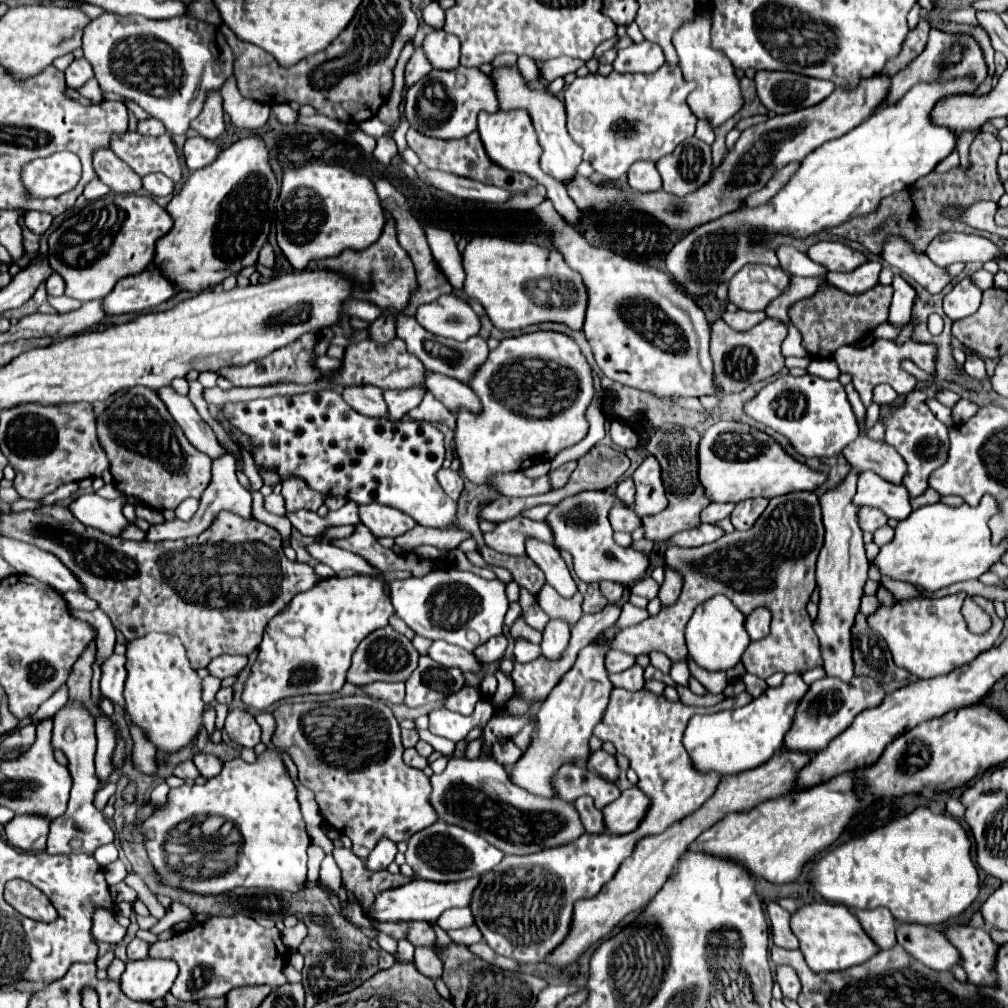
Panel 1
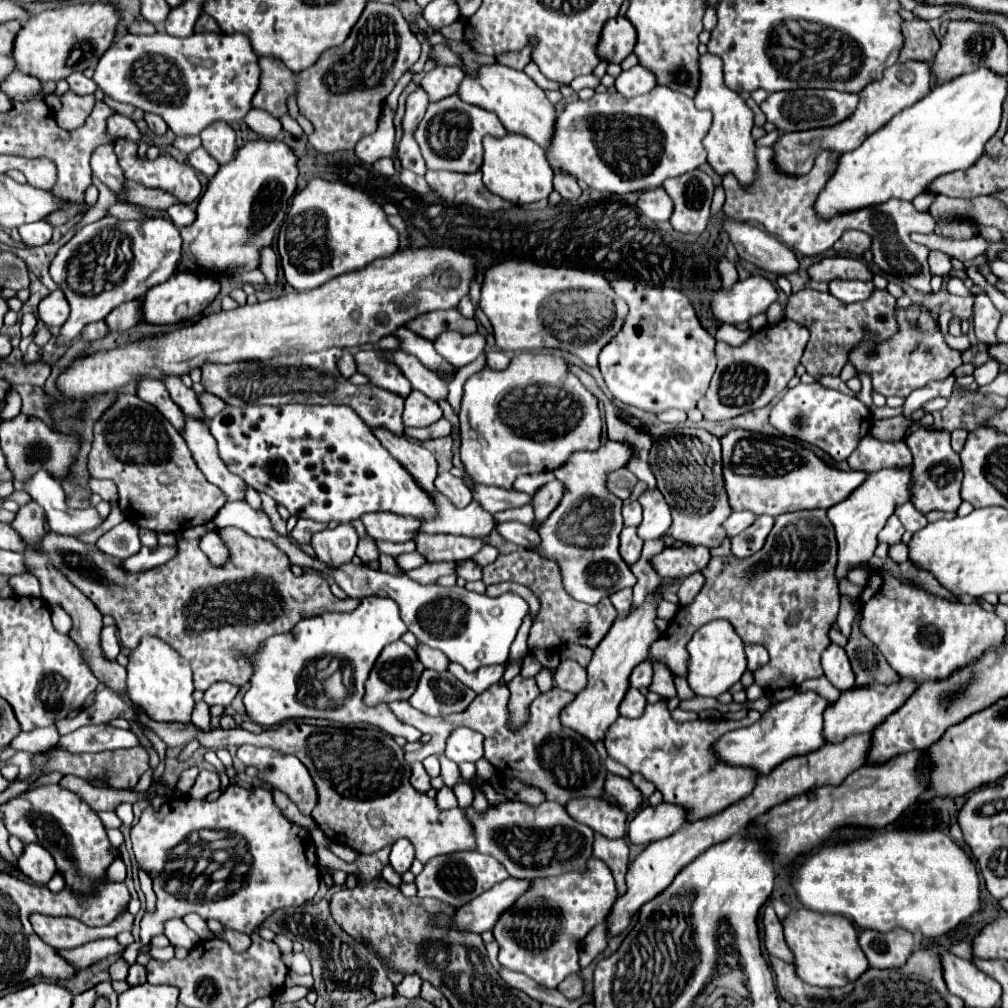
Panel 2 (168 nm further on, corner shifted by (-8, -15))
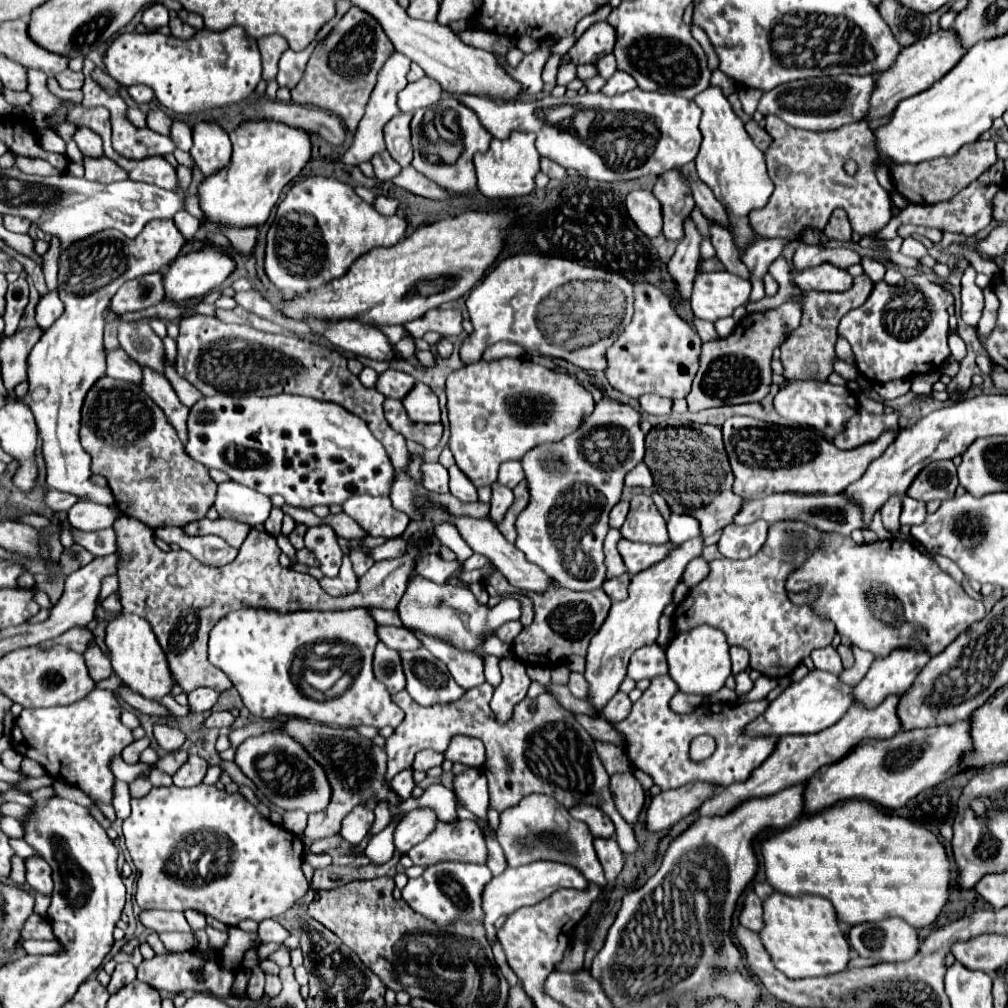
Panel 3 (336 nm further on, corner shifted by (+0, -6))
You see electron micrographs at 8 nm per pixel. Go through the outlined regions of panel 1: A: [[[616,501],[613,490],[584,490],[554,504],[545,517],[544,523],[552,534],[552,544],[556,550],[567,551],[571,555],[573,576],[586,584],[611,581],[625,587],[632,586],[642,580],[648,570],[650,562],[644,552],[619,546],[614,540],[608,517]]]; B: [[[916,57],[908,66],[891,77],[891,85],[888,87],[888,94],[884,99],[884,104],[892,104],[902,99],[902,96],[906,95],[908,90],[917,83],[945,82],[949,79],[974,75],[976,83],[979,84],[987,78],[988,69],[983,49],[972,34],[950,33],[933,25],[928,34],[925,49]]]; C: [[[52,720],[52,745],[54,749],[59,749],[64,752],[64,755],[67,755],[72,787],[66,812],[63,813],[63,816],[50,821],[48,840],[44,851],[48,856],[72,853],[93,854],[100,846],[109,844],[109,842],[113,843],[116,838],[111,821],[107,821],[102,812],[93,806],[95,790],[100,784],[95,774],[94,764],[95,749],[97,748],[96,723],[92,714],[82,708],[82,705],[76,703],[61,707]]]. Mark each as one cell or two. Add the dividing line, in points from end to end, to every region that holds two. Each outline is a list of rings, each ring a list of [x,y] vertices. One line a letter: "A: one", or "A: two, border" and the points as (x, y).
A: one
B: one
C: one

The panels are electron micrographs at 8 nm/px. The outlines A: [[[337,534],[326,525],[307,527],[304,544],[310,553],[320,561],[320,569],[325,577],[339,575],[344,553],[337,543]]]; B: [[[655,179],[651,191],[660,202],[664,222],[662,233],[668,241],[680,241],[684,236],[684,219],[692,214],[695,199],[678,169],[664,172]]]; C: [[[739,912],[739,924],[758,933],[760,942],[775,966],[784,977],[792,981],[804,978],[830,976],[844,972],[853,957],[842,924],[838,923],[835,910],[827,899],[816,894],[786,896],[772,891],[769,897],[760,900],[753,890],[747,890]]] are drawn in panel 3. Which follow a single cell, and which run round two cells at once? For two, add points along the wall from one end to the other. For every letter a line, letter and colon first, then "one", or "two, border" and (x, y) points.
A: one
B: one
C: two, border (762, 901), (762, 924), (758, 932)

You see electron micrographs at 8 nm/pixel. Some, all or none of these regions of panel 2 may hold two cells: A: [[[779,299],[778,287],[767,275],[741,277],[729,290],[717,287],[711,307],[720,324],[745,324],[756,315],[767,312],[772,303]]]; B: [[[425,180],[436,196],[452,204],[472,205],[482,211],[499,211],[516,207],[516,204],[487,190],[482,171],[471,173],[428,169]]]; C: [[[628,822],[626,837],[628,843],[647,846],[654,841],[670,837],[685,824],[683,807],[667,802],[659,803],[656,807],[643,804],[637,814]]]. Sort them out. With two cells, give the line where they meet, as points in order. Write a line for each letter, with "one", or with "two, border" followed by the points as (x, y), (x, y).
A: one
B: one
C: one

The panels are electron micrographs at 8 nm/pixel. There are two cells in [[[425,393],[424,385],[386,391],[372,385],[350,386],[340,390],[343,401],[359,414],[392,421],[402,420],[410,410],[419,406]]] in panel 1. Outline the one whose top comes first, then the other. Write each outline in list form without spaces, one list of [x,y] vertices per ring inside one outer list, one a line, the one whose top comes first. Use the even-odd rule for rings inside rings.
[[[372,385],[350,386],[340,390],[343,401],[353,410],[370,418],[390,419],[383,391]]]
[[[424,385],[383,391],[390,419],[392,421],[402,420],[401,418],[407,415],[410,410],[421,404],[425,393]]]

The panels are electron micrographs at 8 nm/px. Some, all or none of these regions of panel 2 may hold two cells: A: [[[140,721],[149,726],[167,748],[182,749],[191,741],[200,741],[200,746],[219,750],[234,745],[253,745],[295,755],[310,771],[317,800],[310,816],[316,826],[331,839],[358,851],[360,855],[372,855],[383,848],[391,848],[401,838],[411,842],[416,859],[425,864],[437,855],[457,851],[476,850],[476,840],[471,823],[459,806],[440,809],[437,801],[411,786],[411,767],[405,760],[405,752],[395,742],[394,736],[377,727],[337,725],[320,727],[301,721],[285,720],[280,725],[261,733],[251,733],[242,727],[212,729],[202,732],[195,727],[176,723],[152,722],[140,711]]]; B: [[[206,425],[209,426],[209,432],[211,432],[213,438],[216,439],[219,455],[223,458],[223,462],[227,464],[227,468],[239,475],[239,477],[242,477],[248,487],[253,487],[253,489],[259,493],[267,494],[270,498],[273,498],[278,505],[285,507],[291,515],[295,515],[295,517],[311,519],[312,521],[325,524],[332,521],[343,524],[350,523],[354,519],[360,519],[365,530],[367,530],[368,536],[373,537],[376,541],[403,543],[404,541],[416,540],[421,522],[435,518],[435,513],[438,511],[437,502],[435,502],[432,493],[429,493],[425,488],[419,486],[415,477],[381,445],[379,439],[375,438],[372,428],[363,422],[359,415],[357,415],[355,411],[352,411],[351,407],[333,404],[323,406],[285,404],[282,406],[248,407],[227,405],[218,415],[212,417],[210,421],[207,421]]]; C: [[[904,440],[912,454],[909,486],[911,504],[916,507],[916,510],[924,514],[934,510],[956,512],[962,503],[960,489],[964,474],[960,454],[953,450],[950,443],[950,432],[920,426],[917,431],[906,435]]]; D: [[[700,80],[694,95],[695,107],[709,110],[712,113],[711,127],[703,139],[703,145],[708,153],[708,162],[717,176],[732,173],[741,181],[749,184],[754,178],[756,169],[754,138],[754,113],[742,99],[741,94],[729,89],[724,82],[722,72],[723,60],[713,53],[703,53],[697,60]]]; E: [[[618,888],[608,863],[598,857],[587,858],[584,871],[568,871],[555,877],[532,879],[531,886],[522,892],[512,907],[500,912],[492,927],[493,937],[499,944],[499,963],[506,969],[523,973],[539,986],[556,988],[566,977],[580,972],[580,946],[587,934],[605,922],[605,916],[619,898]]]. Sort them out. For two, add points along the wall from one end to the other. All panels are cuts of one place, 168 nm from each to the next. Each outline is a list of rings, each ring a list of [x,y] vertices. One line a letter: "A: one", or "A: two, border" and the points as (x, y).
A: one
B: two, border (360, 518), (367, 512), (383, 510), (413, 517), (420, 522)
C: one
D: one
E: one

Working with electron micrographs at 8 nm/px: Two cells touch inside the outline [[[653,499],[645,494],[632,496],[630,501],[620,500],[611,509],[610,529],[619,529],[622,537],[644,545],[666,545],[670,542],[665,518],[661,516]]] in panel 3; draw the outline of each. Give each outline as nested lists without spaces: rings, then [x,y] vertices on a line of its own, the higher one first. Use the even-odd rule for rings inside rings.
[[[645,494],[632,496],[625,522],[619,529],[622,537],[644,545],[666,545],[670,542],[665,518],[653,499]]]
[[[624,499],[620,500],[618,504],[611,509],[608,520],[610,529],[621,529],[627,513],[629,513],[629,509],[630,501]]]

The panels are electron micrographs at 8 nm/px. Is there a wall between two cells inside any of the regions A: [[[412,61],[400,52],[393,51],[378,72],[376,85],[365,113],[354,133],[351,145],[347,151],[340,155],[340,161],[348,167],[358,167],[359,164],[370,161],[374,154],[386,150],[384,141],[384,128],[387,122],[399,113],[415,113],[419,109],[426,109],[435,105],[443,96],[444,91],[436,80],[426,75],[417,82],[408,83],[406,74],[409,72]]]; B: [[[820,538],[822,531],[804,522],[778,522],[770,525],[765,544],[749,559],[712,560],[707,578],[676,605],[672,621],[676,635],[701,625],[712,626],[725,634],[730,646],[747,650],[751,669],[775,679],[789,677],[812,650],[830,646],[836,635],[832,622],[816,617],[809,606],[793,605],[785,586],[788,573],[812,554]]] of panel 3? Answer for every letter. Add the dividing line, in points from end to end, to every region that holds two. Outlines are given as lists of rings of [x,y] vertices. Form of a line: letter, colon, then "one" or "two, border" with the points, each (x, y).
A: two, border (408, 83), (397, 94), (396, 106), (400, 112)
B: one

